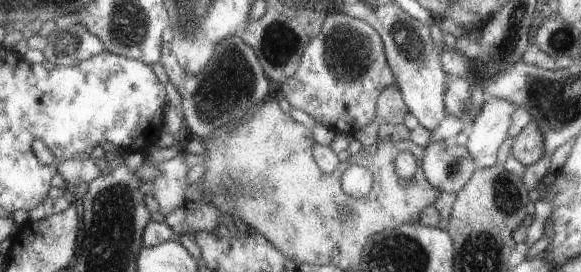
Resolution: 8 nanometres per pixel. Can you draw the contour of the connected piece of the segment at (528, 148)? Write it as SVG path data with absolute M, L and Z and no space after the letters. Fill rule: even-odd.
M532 120L506 145L508 152L525 167L544 156L542 134Z

